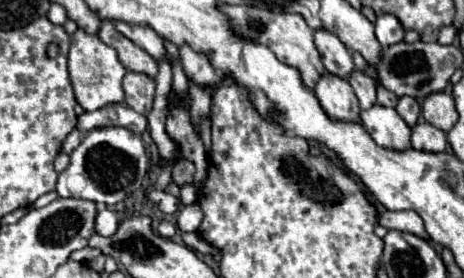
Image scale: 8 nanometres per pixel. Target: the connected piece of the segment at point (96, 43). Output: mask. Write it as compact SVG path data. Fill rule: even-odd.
M78 29L72 35L72 45L68 53L68 73L70 83L74 87L76 101L82 105L84 111L96 111L110 103L122 103L124 91L122 91L122 77L126 75L126 69L118 61L118 55L112 47L104 45L98 35L88 35L86 31Z

